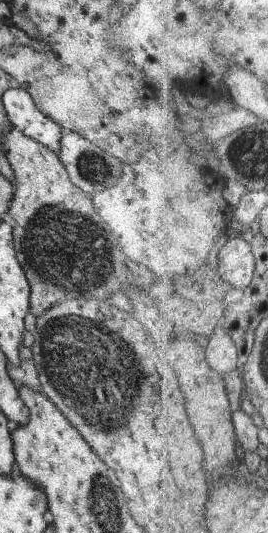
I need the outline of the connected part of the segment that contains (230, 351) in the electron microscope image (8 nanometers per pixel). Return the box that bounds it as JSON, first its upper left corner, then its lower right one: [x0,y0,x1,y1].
[206,323,241,374]

